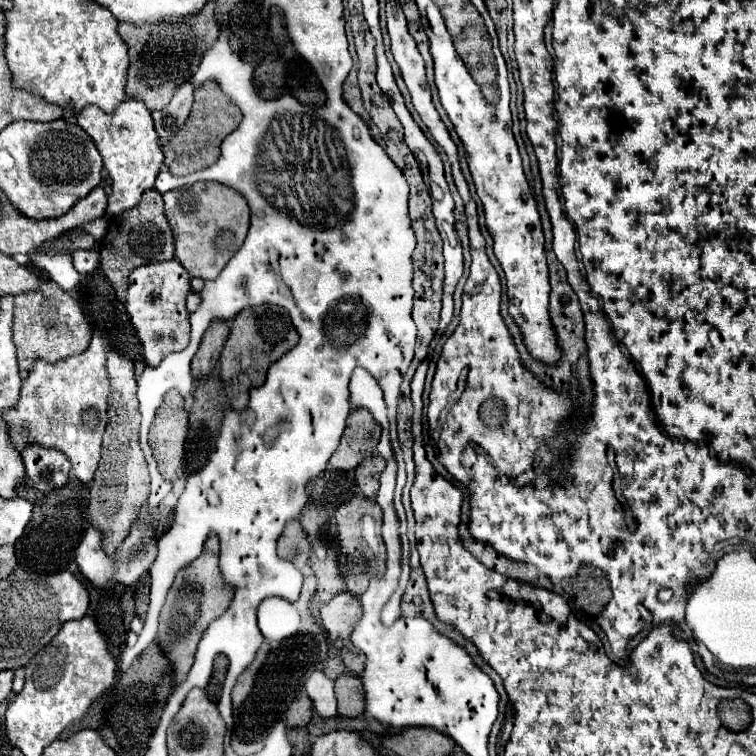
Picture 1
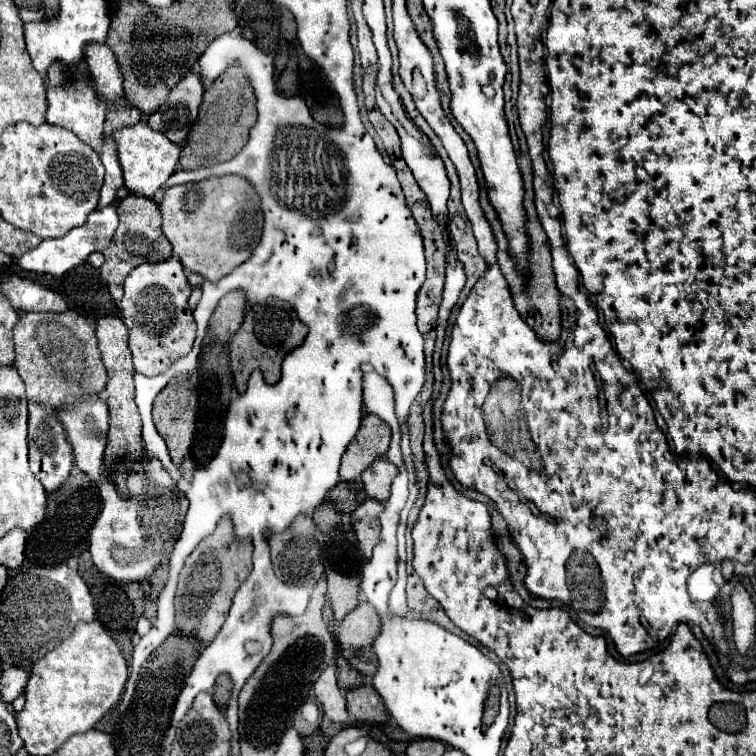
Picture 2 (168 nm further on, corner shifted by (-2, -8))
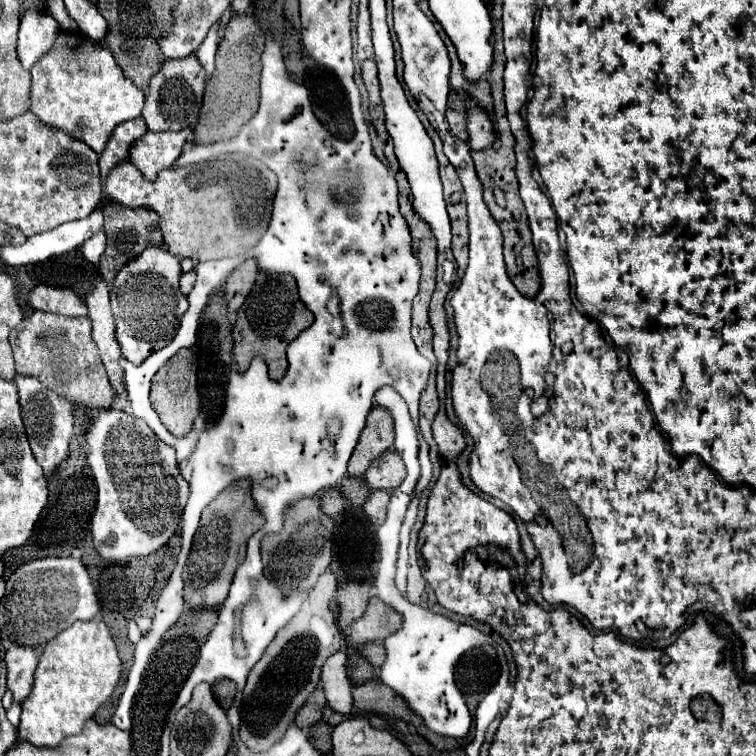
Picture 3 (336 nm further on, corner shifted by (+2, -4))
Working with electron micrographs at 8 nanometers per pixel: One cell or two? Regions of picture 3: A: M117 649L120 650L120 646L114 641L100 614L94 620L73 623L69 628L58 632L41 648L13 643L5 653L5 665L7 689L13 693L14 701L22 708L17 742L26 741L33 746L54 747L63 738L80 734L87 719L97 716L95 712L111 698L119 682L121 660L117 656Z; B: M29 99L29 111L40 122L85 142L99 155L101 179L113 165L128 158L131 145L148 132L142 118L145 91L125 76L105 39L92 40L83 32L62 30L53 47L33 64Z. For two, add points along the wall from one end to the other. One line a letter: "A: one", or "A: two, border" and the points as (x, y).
A: two, border (41, 648), (33, 672), (31, 690), (21, 702), (21, 705)
B: two, border (141, 117), (137, 116), (121, 122), (111, 132), (100, 155)

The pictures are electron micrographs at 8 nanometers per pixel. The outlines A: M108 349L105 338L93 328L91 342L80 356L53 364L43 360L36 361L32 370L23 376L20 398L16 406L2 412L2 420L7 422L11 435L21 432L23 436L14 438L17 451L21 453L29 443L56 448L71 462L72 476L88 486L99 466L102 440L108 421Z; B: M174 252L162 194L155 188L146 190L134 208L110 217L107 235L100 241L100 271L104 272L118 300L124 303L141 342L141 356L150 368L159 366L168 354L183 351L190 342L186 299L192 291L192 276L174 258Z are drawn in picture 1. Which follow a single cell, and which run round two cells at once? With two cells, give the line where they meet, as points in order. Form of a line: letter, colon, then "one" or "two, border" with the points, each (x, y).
A: one
B: two, border (173, 258), (141, 264), (136, 267), (127, 279), (128, 284), (123, 302)

